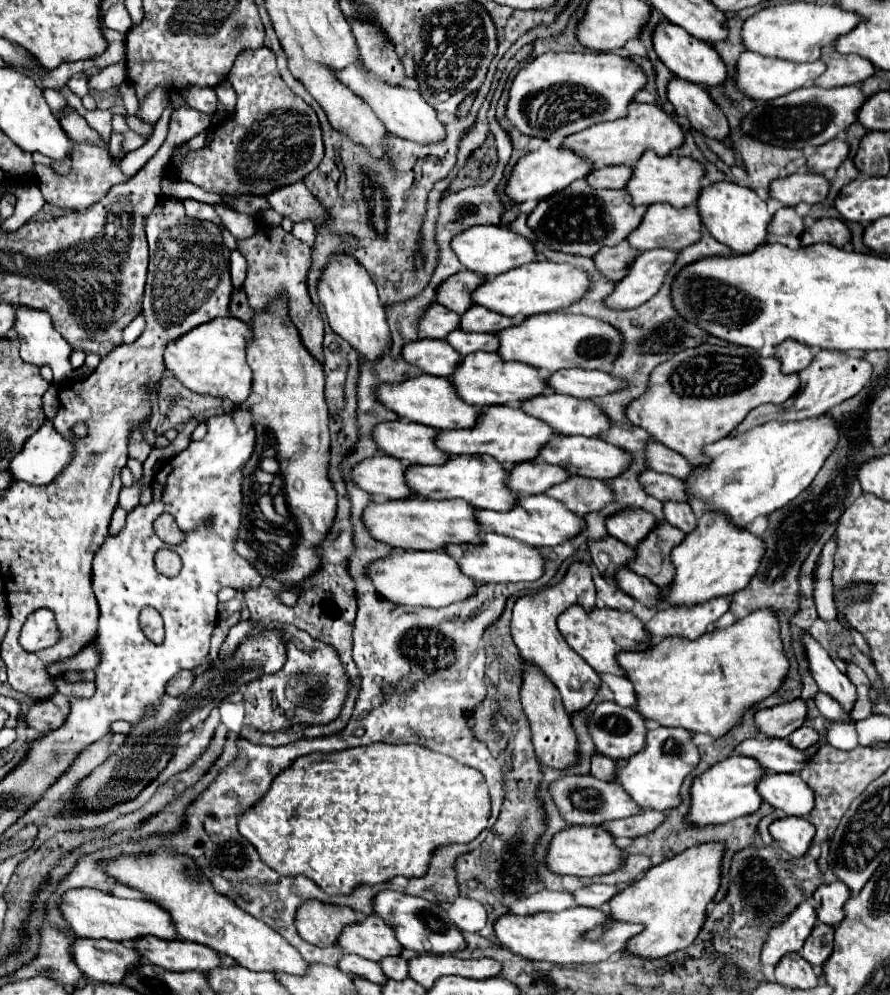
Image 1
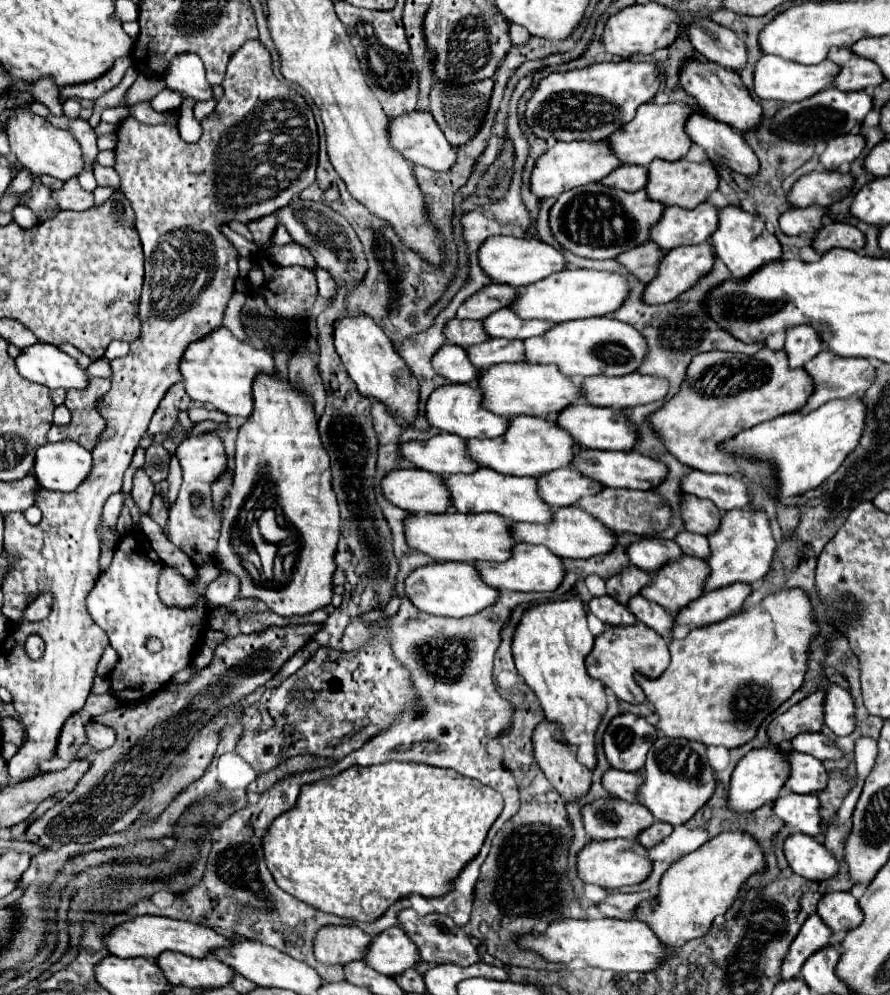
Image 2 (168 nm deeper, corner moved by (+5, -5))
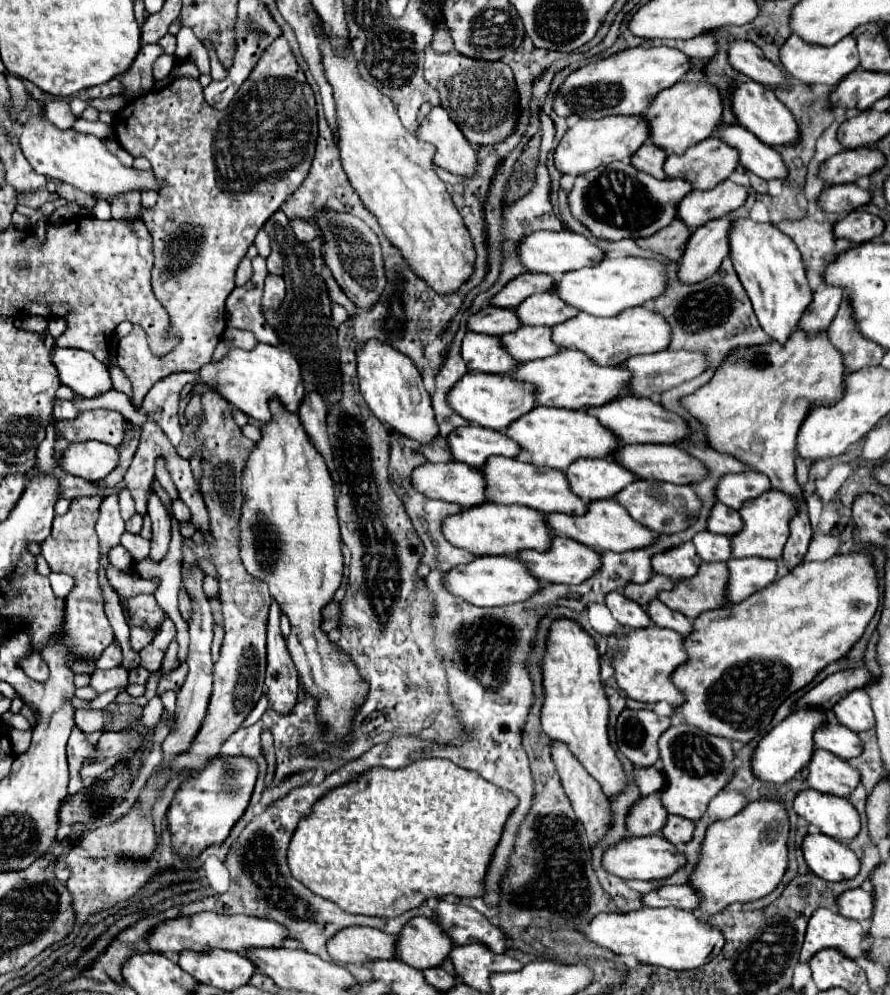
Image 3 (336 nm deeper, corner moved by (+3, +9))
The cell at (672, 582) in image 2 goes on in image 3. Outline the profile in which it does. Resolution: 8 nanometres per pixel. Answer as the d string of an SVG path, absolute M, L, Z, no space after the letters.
M701 562L697 574L675 582L673 590L661 590L659 600L669 608L683 612L687 618L697 618L705 610L719 608L727 602L727 564L725 562Z

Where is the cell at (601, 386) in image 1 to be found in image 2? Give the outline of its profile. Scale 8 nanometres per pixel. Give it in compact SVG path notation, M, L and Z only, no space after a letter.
M639 372L625 376L591 376L583 382L583 398L593 406L613 406L613 408L635 408L641 404L649 404L655 400L663 400L669 392L669 382L657 376L643 376Z

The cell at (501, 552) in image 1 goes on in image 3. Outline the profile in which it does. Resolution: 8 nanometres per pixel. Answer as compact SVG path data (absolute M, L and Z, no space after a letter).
M553 536L551 548L545 552L521 550L517 554L517 560L525 562L529 566L529 570L533 570L533 574L537 574L537 578L541 578L543 582L555 582L555 584L579 584L599 568L599 552L595 552L575 540L561 538L561 536Z

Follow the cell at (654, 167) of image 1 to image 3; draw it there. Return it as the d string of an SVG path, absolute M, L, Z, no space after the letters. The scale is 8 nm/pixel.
M707 138L691 146L685 154L669 154L665 160L667 178L685 178L693 190L709 190L727 180L737 168L737 150L717 138Z

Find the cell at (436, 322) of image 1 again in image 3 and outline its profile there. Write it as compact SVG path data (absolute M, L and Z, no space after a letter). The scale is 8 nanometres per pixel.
M485 306L467 320L467 328L471 332L485 332L489 336L501 336L517 330L519 326L521 324L515 316L515 310L497 306Z

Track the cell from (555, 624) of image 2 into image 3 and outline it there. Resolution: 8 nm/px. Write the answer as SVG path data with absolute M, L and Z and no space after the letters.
M557 618L547 634L545 652L541 660L545 702L541 708L543 732L565 742L585 770L601 784L607 796L625 788L625 774L607 736L609 698L599 676L599 652L595 640L571 618Z

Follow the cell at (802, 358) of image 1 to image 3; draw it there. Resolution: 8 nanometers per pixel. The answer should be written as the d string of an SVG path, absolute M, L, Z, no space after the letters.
M819 284L819 288L813 292L813 302L801 316L801 322L797 328L803 330L809 338L817 336L817 332L825 330L829 326L829 322L835 318L841 298L843 298L841 288Z

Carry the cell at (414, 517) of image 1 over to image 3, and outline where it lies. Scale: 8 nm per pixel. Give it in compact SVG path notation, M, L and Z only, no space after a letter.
M477 504L469 510L445 516L441 520L445 538L475 556L515 556L519 550L547 550L551 540L551 530L547 528L543 514L527 506L503 506L503 504Z

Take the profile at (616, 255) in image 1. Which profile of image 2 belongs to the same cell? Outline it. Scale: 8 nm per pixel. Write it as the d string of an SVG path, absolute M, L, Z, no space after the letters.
M655 242L641 244L639 248L631 248L617 256L617 262L621 262L631 274L635 274L645 284L651 282L659 270L659 264L663 260L663 250Z

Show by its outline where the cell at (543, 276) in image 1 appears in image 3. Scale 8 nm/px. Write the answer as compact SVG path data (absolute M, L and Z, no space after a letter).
M603 258L597 266L565 272L553 290L569 306L593 314L593 316L615 316L625 308L641 306L645 300L659 296L665 290L665 272L661 262L645 258Z

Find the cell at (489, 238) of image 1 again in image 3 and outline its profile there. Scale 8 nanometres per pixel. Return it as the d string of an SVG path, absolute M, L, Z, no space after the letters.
M541 230L541 232L527 234L519 242L517 256L529 272L543 272L543 274L549 274L553 278L559 278L561 274L565 274L569 270L579 270L581 266L597 264L603 258L603 252L601 252L601 248L597 248L591 240L587 240L581 234L575 234L569 230L561 230L561 232Z

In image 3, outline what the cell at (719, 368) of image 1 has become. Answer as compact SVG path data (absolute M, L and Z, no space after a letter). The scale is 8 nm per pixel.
M793 330L785 344L771 340L765 346L731 350L705 386L681 398L683 408L705 428L707 444L715 452L729 454L769 476L775 490L789 494L797 502L797 512L789 520L789 538L783 550L789 568L801 562L811 540L805 496L795 480L797 430L811 404L831 406L841 398L843 370L841 352L825 338L825 330L813 338L807 338L801 330Z

